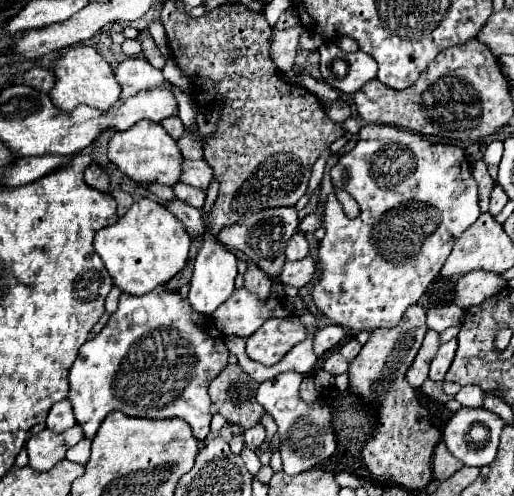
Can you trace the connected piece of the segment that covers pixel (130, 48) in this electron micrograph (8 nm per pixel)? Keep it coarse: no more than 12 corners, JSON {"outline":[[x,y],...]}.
{"outline":[[126,39],[122,51],[128,57],[140,57],[142,45],[138,39]]}

